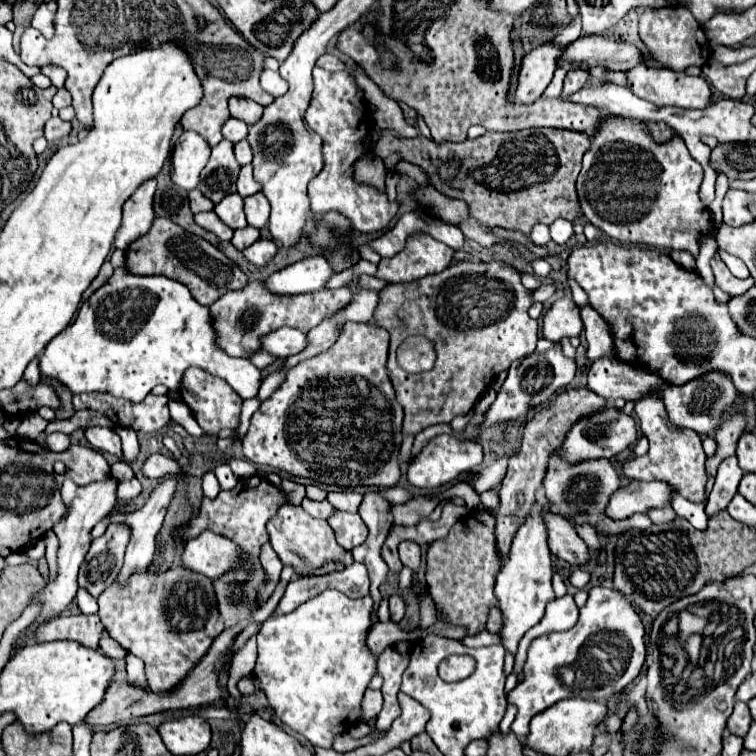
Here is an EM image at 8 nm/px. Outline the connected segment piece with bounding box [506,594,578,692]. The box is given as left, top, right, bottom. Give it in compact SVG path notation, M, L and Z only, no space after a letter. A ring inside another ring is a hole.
M570 594L552 600L552 602L546 606L546 614L544 614L544 618L540 620L540 624L538 624L536 628L528 630L528 632L524 634L524 638L520 640L520 646L518 646L518 652L516 652L514 670L512 670L512 674L508 676L508 680L506 680L506 692L510 692L510 690L516 686L516 678L518 678L518 672L522 670L522 666L524 666L524 662L526 662L526 650L528 650L530 642L532 642L534 638L538 638L540 634L570 630L576 622L578 622L578 606L576 606L576 602L574 602L574 598L572 598Z

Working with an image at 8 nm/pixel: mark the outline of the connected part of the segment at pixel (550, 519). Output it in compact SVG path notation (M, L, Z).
M542 510L542 518L548 530L548 546L554 556L566 560L568 564L582 564L590 558L588 546L576 534L572 524L556 516L552 510Z

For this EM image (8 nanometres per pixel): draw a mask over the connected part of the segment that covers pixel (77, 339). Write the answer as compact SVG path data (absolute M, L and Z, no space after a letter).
M116 268L110 280L82 304L76 320L56 338L52 338L38 364L44 378L58 380L72 394L98 392L132 402L142 402L158 384L164 384L170 390L178 390L184 370L188 370L190 366L224 378L244 400L258 394L260 370L250 360L234 358L220 350L208 306L196 302L190 290L176 280L170 280L166 276L134 276L126 268Z

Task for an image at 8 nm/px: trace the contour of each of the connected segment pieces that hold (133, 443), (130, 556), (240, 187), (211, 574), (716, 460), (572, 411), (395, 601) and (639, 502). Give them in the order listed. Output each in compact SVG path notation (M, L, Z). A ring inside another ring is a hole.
M114 428L118 432L118 436L122 438L122 450L124 450L124 460L126 462L134 462L138 458L138 452L140 452L140 446L138 446L138 440L136 440L136 432L128 430L128 428Z
M170 476L170 478L164 478L162 482L158 482L158 486L152 490L150 494L150 500L136 512L130 512L130 514L112 514L110 520L112 522L126 522L130 528L132 528L132 540L128 544L128 550L126 550L126 560L124 560L124 566L120 570L120 576L116 576L116 582L120 582L120 586L124 586L124 582L128 582L128 578L132 574L136 574L136 570L146 570L154 558L154 536L156 532L160 530L162 522L164 522L164 516L166 516L166 510L174 498L178 490L178 480L176 476Z
M250 164L240 168L238 180L236 180L236 192L238 192L240 196L250 196L250 194L260 192L260 184L254 182L254 178L252 178L252 166L250 166Z
M202 532L198 538L188 540L182 552L182 566L208 578L218 578L240 562L242 554L238 546L214 532Z
M734 416L734 418L728 418L722 422L722 426L716 430L716 442L718 442L718 450L716 450L716 456L714 458L708 458L706 460L706 470L708 470L708 476L712 476L718 468L718 464L726 458L726 456L732 456L736 454L736 442L738 438L742 436L744 432L744 418L742 416Z
M570 388L562 394L558 394L556 398L552 398L550 402L552 402L550 410L544 410L544 412L536 414L526 424L524 438L522 438L522 448L516 456L512 456L508 460L508 472L506 472L506 478L502 480L500 508L496 510L496 540L498 540L498 552L504 558L510 552L510 544L512 544L512 538L514 538L516 530L524 524L524 518L526 518L528 510L534 506L534 494L540 488L540 478L544 478L544 474L546 474L546 464L548 464L550 452L564 442L566 432L570 430L570 426L580 416L592 414L592 412L600 410L602 406L606 406L606 400L600 398L598 394L594 394L588 388Z
M390 596L388 608L390 608L390 620L400 622L404 616L404 600L400 596Z
M630 482L612 494L606 512L614 520L630 518L632 514L648 514L652 508L670 506L676 488L668 482Z

